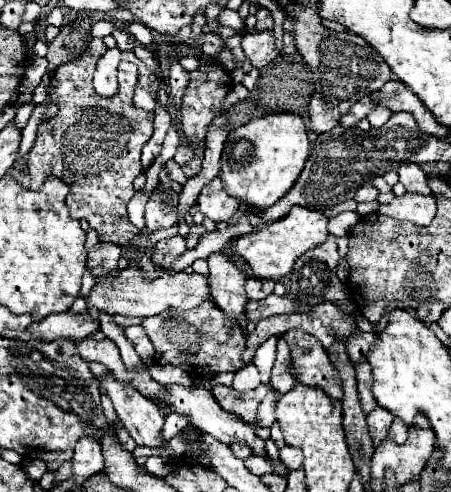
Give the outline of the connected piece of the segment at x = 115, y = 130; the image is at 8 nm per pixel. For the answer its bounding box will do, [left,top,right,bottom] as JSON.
[28,38,154,248]

